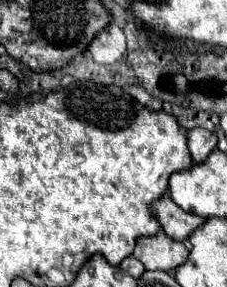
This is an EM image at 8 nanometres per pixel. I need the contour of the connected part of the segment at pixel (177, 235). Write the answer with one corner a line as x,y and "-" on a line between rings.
164,194
162,200
154,202
152,204
152,210
154,210
154,214
158,216
158,220
162,224
162,230
170,238
174,238
178,242
188,240
190,234
206,222
204,218
198,218
194,214
186,214
180,206
176,206
172,202
172,198
168,194

